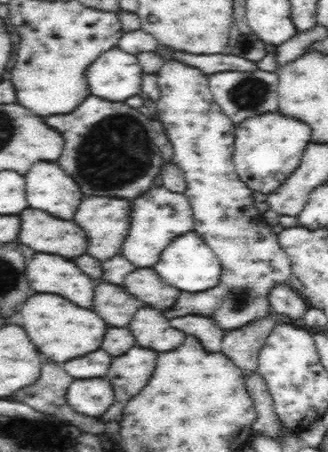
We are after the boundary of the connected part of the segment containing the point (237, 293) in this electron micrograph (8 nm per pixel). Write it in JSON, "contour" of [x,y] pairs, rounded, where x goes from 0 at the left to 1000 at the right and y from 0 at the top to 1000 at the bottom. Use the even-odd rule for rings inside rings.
{"contour":[[[521,131],[500,137],[476,166],[488,197],[479,228],[482,250],[488,250],[485,265],[506,277],[500,288],[512,290],[509,305],[527,321],[527,358],[558,378],[567,398],[570,412],[558,429],[573,438],[588,467],[591,509],[619,524],[619,531],[671,575],[677,608],[665,635],[652,635],[640,644],[585,648],[585,653],[555,648],[549,662],[537,666],[537,679],[494,688],[494,697],[506,697],[518,706],[555,701],[573,692],[628,697],[628,701],[646,701],[689,732],[726,728],[738,719],[753,723],[768,715],[787,715],[835,692],[826,684],[823,648],[835,635],[872,631],[875,617],[887,613],[890,584],[851,540],[829,500],[802,485],[799,471],[774,456],[771,423],[732,400],[732,389],[720,383],[707,356],[720,294],[716,272],[649,219],[631,164],[610,153]]]}

